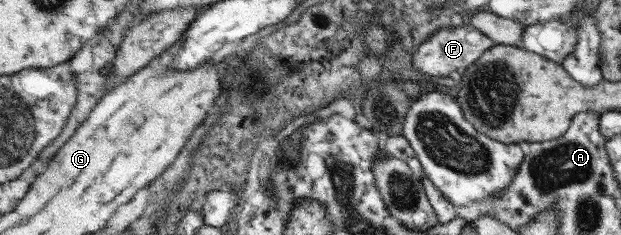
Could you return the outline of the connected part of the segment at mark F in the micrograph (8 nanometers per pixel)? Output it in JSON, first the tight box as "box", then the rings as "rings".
{"box":[413,22,495,77],"rings":[[[466,22],[463,26],[443,28],[433,33],[414,54],[413,64],[423,73],[434,77],[448,77],[454,71],[463,72],[466,70],[495,45],[495,39]]]}

